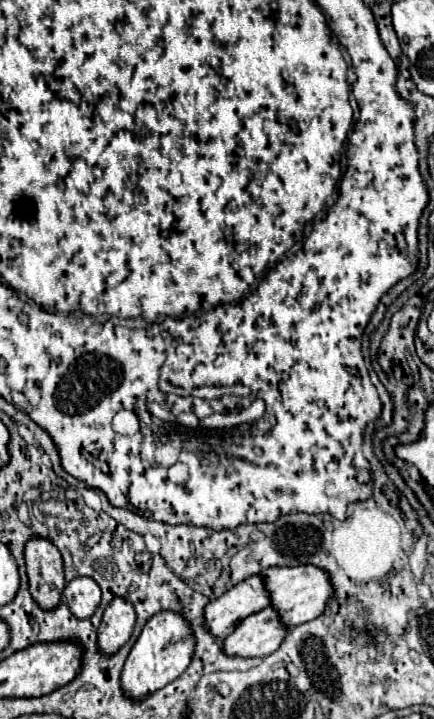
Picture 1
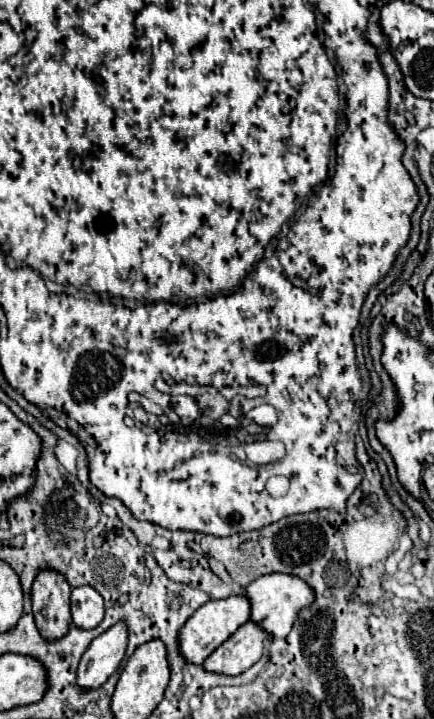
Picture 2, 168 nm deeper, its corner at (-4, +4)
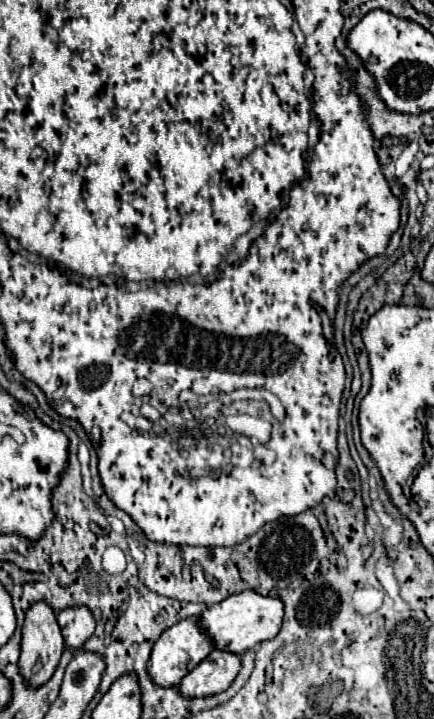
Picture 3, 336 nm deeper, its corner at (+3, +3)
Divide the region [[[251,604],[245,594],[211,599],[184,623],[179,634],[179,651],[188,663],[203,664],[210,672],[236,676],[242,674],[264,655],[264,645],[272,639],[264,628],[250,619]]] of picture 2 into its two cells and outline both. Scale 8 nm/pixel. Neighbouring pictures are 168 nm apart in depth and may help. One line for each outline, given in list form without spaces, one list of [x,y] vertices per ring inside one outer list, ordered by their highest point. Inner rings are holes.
[[[235,594],[223,599],[211,599],[196,612],[193,612],[184,623],[179,634],[179,651],[184,655],[188,663],[203,664],[208,656],[220,646],[227,638],[230,638],[240,626],[250,620],[251,604],[245,594]]]
[[[252,619],[240,626],[210,656],[203,666],[210,672],[236,676],[242,674],[264,655],[264,645],[272,636],[253,623]]]

